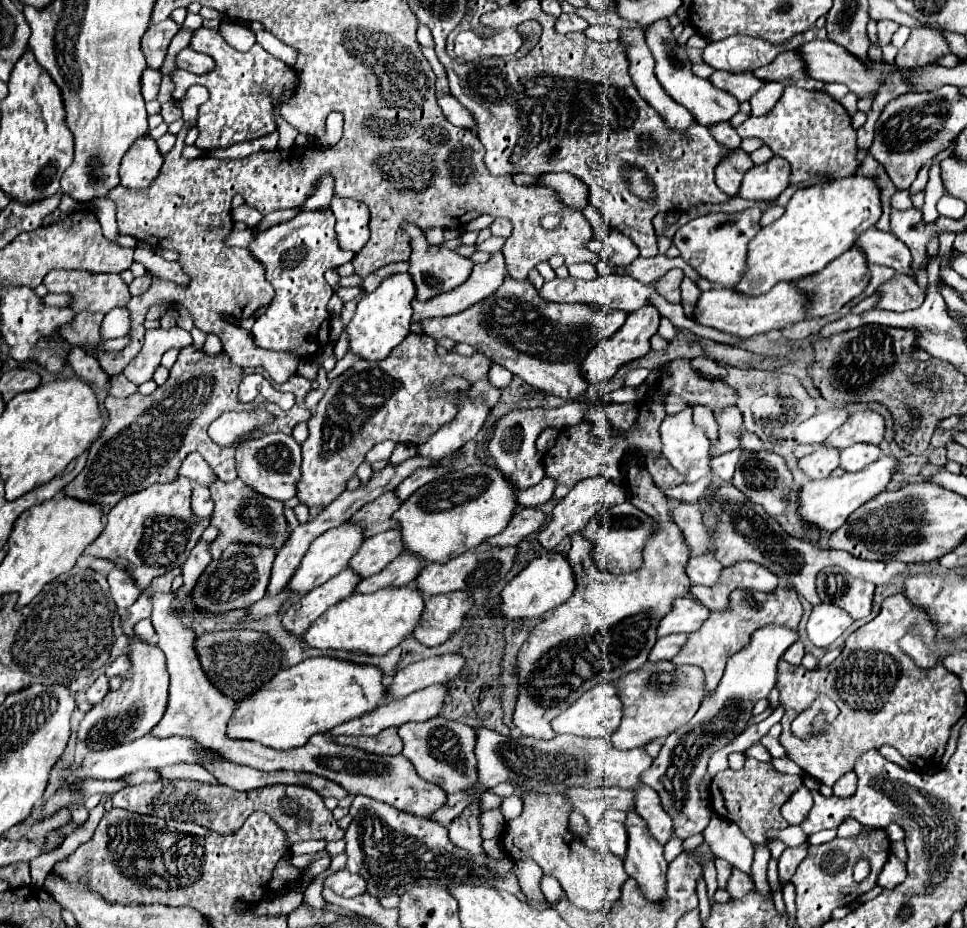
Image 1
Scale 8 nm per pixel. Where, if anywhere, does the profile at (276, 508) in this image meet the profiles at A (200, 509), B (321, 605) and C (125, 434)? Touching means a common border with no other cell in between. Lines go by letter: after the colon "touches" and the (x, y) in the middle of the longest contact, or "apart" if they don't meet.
A: touches (212, 501)
B: apart
C: touches (224, 480)

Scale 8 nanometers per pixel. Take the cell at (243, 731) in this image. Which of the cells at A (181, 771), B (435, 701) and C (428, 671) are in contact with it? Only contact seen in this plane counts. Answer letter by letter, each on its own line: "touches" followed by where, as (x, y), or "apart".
A: apart
B: touches (358, 716)
C: touches (386, 691)

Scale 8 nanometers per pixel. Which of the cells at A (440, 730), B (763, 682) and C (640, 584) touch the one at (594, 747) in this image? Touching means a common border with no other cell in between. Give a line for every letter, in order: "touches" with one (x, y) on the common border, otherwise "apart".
A: touches (475, 759)
B: touches (659, 796)
C: touches (539, 738)

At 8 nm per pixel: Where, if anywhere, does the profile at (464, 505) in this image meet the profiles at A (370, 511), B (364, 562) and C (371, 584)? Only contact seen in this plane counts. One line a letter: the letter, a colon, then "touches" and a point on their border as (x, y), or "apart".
A: touches (394, 512)
B: touches (402, 538)
C: touches (416, 555)

